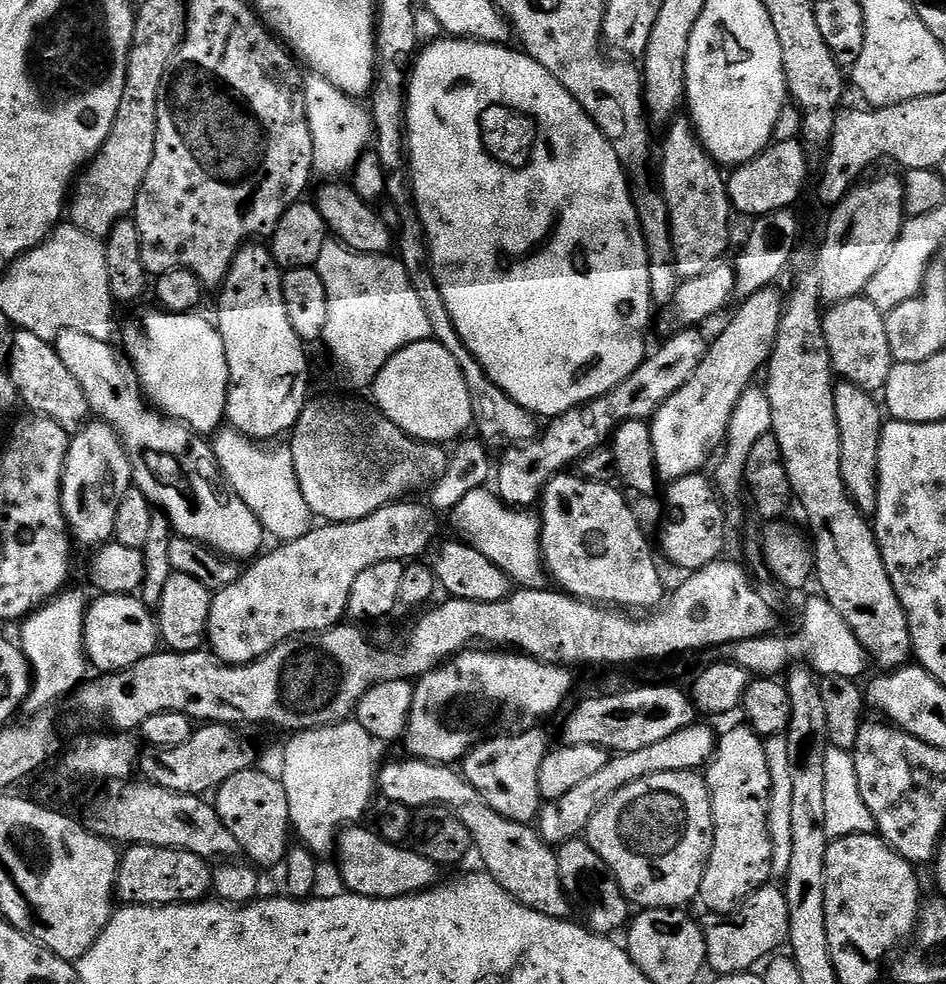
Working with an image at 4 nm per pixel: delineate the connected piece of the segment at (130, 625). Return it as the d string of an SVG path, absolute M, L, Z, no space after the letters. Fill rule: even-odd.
M100 594L88 605L84 613L84 655L89 665L97 673L121 672L123 668L133 668L142 658L153 656L161 647L160 629L153 609L144 605L144 601L136 594Z

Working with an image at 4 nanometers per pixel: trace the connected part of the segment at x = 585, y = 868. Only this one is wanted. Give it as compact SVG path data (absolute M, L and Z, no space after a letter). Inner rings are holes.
M587 839L567 840L556 848L558 858L558 874L564 887L564 895L568 897L571 907L580 911L579 919L593 932L616 934L630 920L630 901L612 877L611 870L602 862L602 858L588 844Z

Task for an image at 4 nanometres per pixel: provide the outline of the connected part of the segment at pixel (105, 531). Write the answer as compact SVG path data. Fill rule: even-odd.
M103 422L85 423L71 437L59 480L60 511L64 514L71 539L76 544L103 546L109 543L112 525L108 522L116 517L118 502L131 487L132 463L128 461L124 447L120 445L120 437L112 425ZM99 520L104 520L104 524L99 524Z

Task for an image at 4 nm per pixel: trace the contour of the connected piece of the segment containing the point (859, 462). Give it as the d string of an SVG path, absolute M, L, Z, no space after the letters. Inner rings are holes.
M840 382L834 390L834 410L838 414L840 449L842 450L842 482L856 507L865 514L875 513L878 506L878 446L880 431L886 420L881 405L873 393L862 390L856 384ZM880 412L881 416L880 417Z

